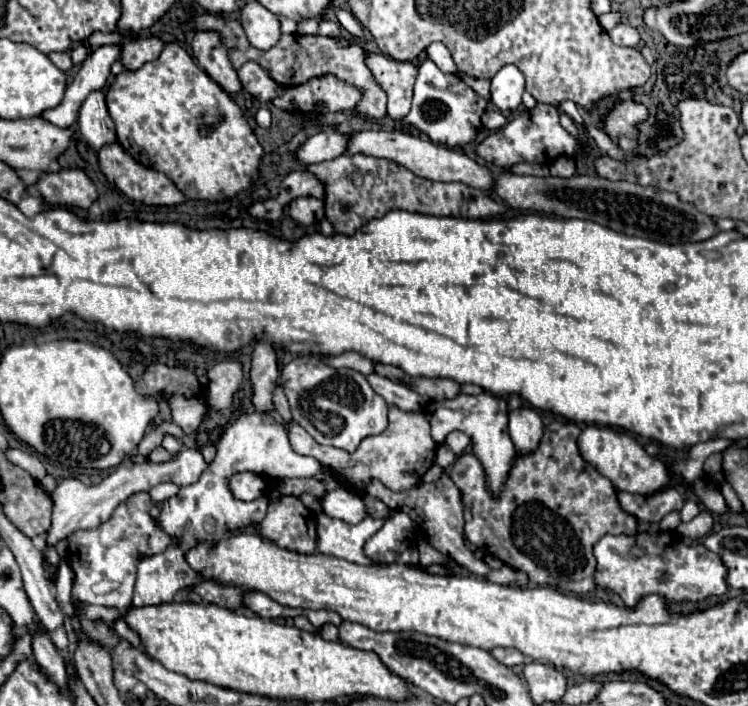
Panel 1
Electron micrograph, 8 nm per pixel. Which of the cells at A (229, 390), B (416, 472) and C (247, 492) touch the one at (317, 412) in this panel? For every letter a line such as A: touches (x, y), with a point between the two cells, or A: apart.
A: apart
B: touches (340, 447)
C: apart

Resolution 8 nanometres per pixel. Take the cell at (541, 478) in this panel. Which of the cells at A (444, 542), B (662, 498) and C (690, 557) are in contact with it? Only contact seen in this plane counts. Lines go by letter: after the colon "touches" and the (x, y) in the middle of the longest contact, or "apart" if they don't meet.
A: touches (463, 507)
B: touches (623, 508)
C: touches (594, 555)

